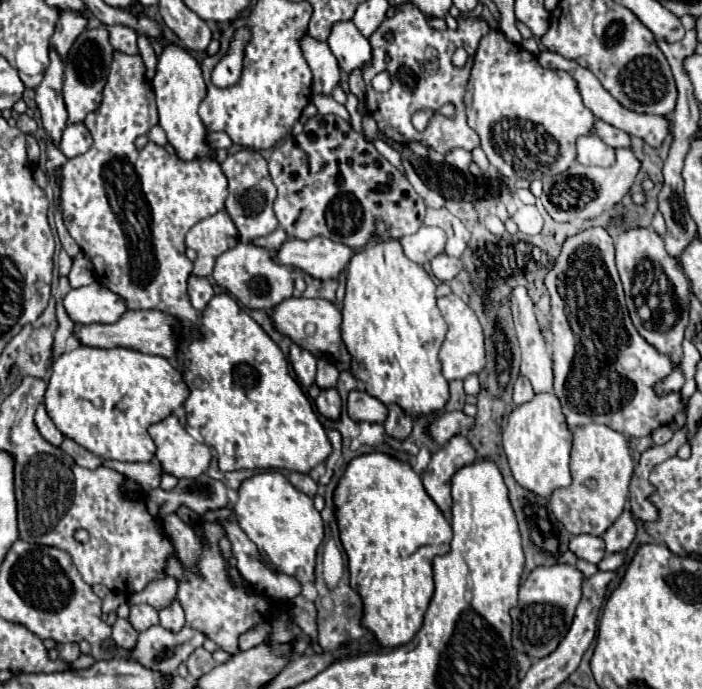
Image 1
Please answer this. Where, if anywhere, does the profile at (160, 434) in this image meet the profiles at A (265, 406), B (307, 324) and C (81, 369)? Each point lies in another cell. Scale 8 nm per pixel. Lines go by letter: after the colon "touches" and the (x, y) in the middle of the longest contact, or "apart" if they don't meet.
A: touches (207, 444)
B: apart
C: touches (153, 424)

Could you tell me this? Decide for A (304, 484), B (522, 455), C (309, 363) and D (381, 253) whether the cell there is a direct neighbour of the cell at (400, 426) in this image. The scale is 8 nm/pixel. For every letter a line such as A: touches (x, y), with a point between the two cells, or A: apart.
A: apart
B: apart
C: apart
D: touches (402, 410)

